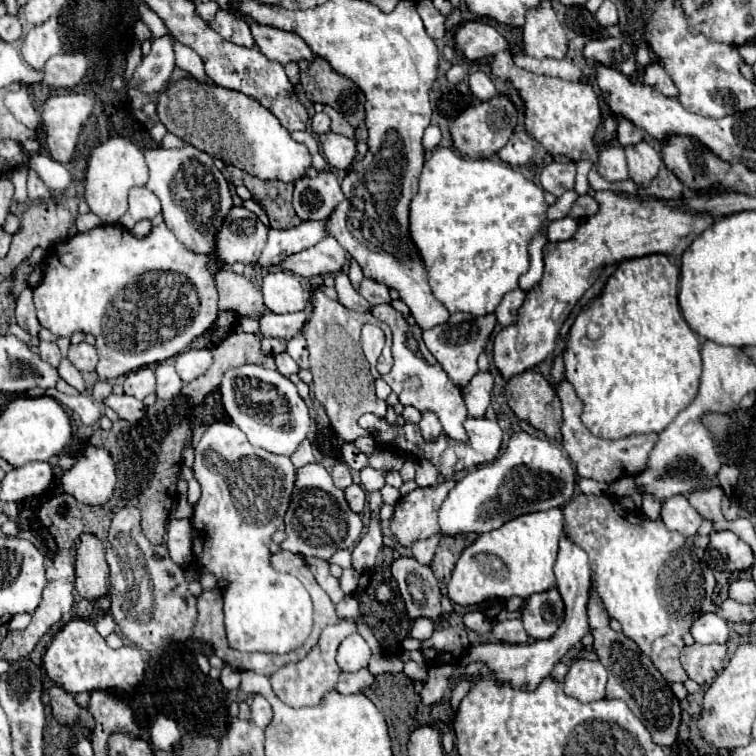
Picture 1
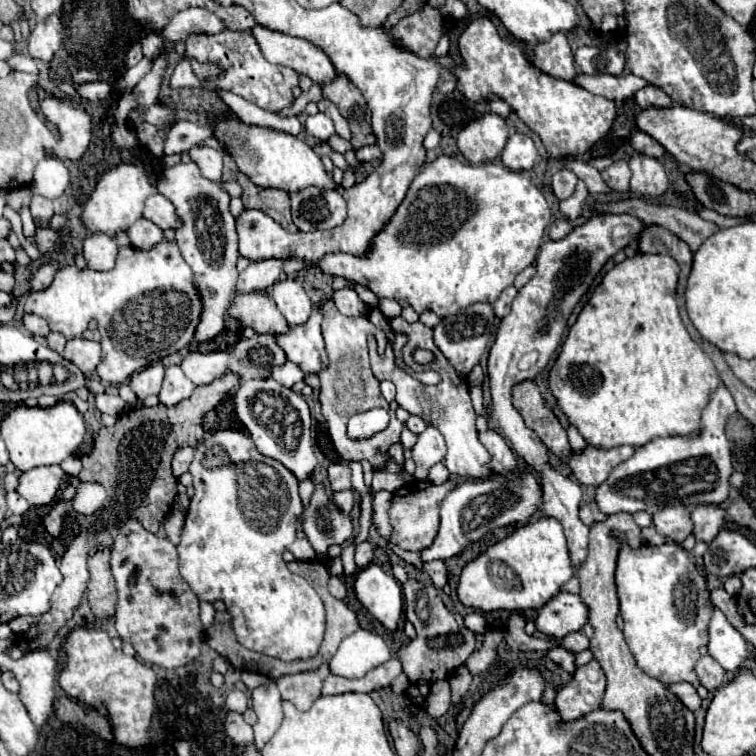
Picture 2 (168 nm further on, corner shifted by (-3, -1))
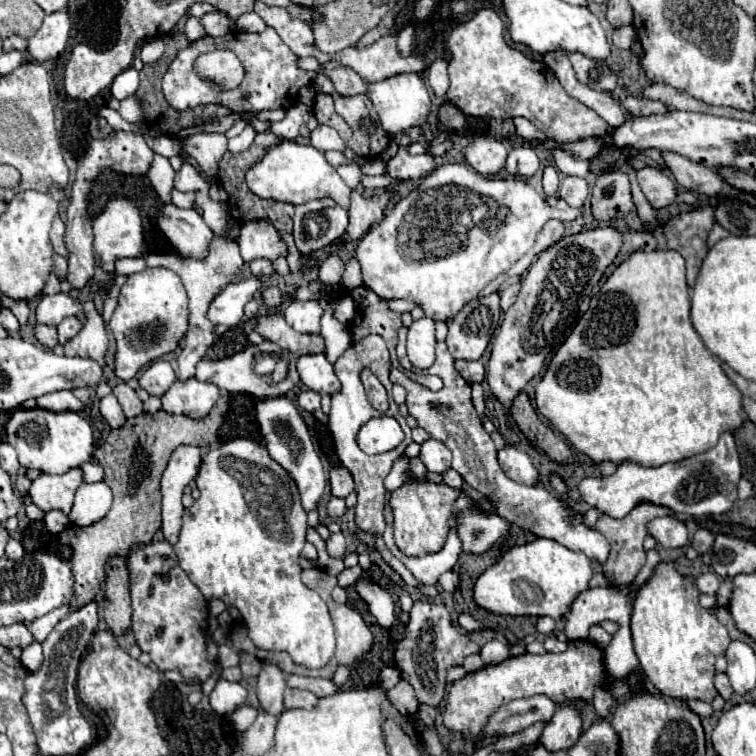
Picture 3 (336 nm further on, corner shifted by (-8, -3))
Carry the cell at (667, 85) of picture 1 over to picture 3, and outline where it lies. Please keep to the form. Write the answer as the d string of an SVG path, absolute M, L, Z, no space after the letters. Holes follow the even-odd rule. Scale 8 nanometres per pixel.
M634 96L624 98L622 106L624 106L632 116L652 116L652 114L664 114L664 112L668 112L668 108L666 108L662 102L648 100L648 98L634 98Z

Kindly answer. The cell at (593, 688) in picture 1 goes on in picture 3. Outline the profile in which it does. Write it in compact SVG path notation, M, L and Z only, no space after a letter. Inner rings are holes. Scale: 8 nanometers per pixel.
M560 706L554 714L554 720L546 724L536 744L542 744L548 752L570 750L580 738L580 726L580 712L574 706Z

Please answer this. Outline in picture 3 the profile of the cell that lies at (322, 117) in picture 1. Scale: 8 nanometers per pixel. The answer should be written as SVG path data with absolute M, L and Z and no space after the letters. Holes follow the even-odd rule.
M318 126L312 134L310 134L310 140L312 140L312 146L320 152L326 152L326 150L338 150L338 152L344 152L346 144L344 140L338 136L338 132L330 126Z

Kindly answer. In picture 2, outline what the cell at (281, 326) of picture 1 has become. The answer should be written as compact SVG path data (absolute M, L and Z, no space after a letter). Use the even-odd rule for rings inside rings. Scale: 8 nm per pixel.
M321 304L315 307L305 324L291 326L289 332L277 334L277 344L285 350L287 358L303 368L303 372L319 372L327 366L327 352L323 342Z

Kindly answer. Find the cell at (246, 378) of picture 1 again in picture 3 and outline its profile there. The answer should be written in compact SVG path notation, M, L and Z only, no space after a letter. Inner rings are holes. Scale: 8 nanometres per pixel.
M278 396L278 398L258 402L256 418L258 418L258 424L260 424L260 430L266 440L266 448L270 452L270 456L294 478L300 498L302 498L302 508L306 512L316 510L316 506L322 498L324 486L326 486L326 474L324 474L318 454L314 452L308 428L304 424L298 408L286 396Z

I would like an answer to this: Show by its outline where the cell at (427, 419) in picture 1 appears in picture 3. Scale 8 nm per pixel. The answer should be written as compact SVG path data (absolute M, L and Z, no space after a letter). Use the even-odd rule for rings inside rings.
M426 440L422 444L422 452L420 452L420 460L424 462L424 466L428 468L428 472L438 472L444 474L450 468L452 462L452 454L450 450L438 442L438 440Z

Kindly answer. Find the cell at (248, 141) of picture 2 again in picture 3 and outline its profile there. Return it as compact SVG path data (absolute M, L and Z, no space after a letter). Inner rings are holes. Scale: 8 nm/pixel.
M282 142L268 150L268 154L250 168L250 178L246 178L248 188L266 200L278 200L278 202L290 202L290 204L304 204L308 200L320 200L320 198L332 198L336 204L340 204L344 210L350 206L350 188L346 182L338 176L336 168L332 168L324 154L318 152L314 146L296 144L296 142Z

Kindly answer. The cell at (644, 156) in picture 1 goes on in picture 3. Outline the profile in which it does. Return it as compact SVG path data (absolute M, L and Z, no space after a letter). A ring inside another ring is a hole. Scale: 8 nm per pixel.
M642 168L638 170L638 184L644 192L644 196L648 198L648 202L652 204L652 208L660 210L660 208L668 208L670 204L676 202L676 188L674 182L670 180L668 174L664 174L658 168Z

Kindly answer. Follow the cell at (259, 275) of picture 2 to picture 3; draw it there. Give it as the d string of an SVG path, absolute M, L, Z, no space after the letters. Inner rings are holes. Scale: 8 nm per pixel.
M250 278L250 280L240 280L240 282L232 282L226 284L210 302L206 318L214 320L216 326L222 328L234 328L240 324L242 318L242 310L244 304L258 292L264 288L264 282L258 278Z

